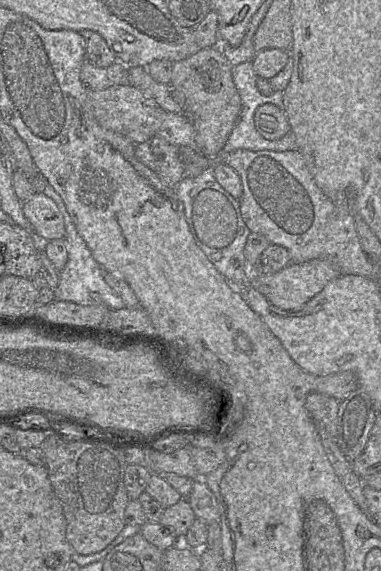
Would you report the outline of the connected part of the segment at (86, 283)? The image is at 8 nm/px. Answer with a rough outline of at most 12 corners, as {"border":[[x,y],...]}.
{"border":[[43,175],[28,178],[64,217],[68,260],[55,300],[125,308],[106,283],[61,197]]}

